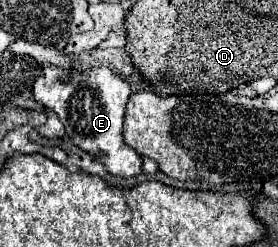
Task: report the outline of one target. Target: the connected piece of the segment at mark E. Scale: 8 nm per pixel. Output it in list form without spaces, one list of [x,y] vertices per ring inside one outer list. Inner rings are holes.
[[[43,67],[43,73],[33,85],[33,97],[47,111],[53,111],[63,123],[69,139],[85,153],[99,159],[115,177],[135,177],[141,173],[141,155],[123,141],[125,103],[131,95],[129,83],[111,69],[101,67],[93,71],[75,71],[71,83],[61,83],[59,75],[65,69]]]

